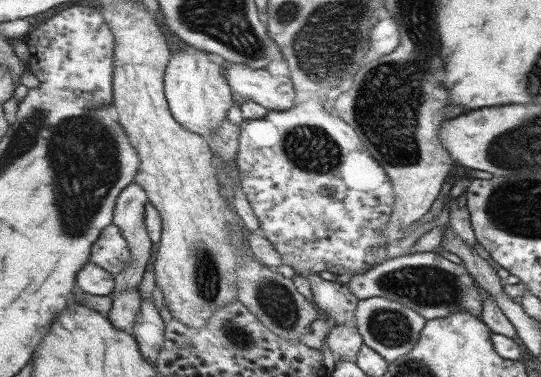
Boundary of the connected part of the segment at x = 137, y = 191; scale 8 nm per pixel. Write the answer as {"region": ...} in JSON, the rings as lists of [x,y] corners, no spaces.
{"region":[[[138,182],[125,187],[116,200],[112,224],[123,230],[132,253],[132,260],[129,261],[132,269],[128,269],[128,273],[122,273],[116,279],[118,291],[137,287],[150,259],[153,241],[148,235],[145,222],[145,207],[148,202],[146,190]]]}

